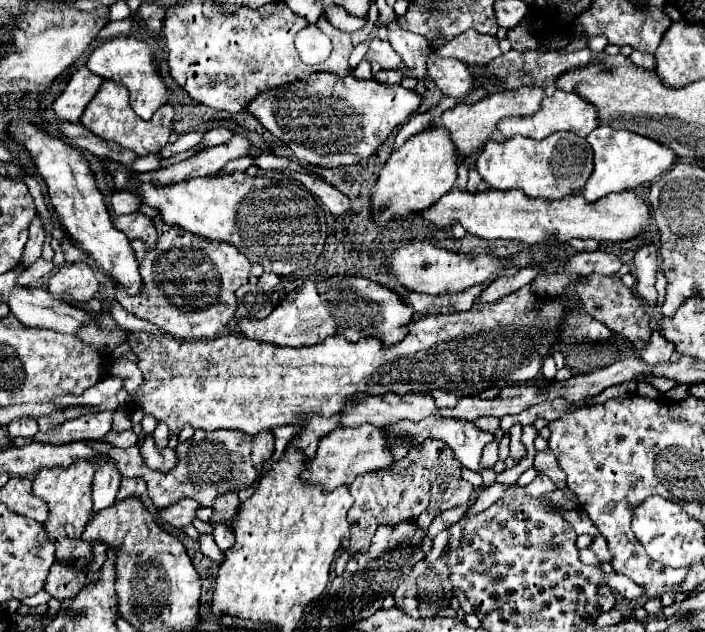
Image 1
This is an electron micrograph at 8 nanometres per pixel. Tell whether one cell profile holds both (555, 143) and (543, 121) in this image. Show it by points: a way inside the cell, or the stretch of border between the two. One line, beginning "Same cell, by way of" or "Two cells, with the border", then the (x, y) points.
Two cells, with the border (504, 140), (517, 135), (534, 140), (543, 140), (550, 136), (550, 134), (554, 134), (554, 132), (574, 132), (574, 134), (582, 138), (586, 137)

